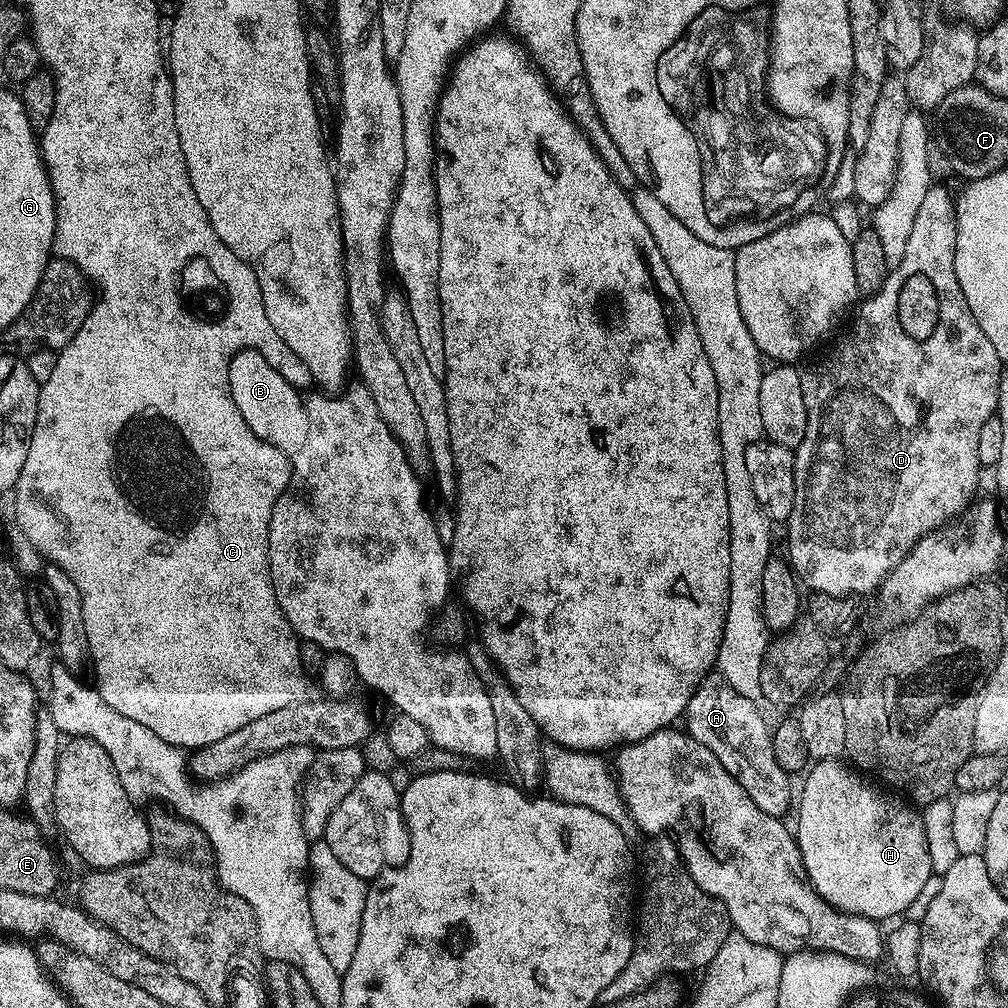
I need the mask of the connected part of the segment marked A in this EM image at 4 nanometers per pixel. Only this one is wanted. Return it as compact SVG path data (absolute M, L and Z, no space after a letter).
M709 674L696 688L690 698L686 713L686 731L702 746L709 748L722 762L722 766L732 777L754 798L758 810L771 816L787 817L794 804L793 777L782 766L778 766L778 758L774 758L772 745L772 728L764 721L760 713L761 705L750 698L742 698L734 686L730 686L718 674Z

